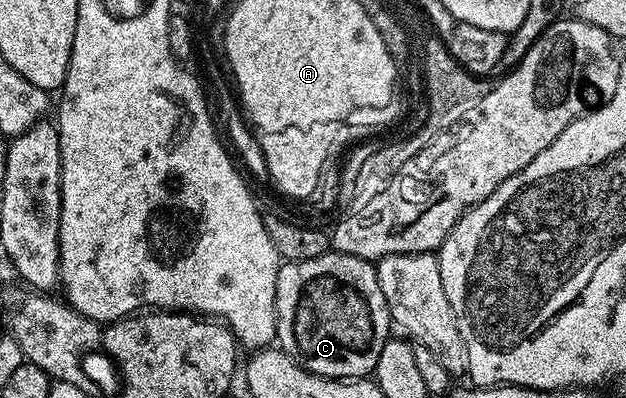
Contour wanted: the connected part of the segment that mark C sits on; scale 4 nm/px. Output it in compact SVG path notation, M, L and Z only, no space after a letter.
M329 251L318 259L281 264L276 284L276 341L279 348L293 357L303 369L320 377L367 378L375 370L382 347L390 340L388 328L393 328L393 325L373 262L349 253Z

